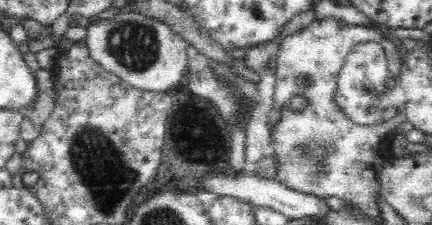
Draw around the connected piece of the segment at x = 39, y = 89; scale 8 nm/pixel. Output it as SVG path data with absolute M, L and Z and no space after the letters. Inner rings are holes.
M38 70L35 75L35 94L29 104L24 107L24 119L19 132L26 142L36 139L42 133L45 119L53 104L53 89L51 86L51 72Z

